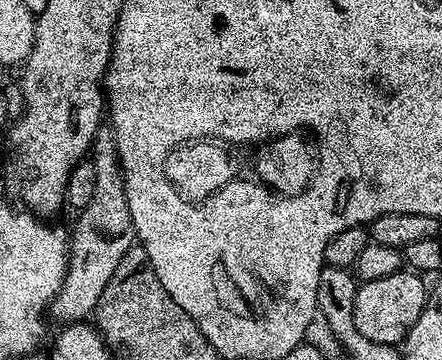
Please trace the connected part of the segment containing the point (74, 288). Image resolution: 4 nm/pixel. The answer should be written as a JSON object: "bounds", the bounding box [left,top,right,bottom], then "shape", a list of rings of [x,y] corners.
{"bounds":[51,129,135,324],"shape":[[[112,129],[98,130],[91,160],[95,164],[95,196],[91,196],[91,204],[80,207],[78,214],[81,215],[73,230],[71,226],[65,282],[51,303],[51,315],[60,324],[86,321],[96,311],[99,296],[103,296],[103,288],[107,288],[111,276],[115,276],[119,260],[123,260],[135,245],[131,208],[127,208],[125,172],[121,169],[121,157],[117,154],[117,140]]]}

